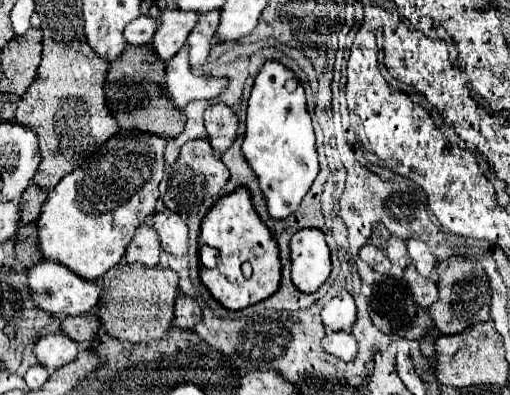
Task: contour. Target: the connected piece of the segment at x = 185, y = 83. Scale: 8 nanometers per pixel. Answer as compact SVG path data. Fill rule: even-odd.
M182 47L180 53L166 63L166 77L162 81L162 89L166 91L166 97L172 99L176 109L182 109L196 99L212 99L220 95L226 85L228 79L192 75L192 69L188 65L188 47Z

